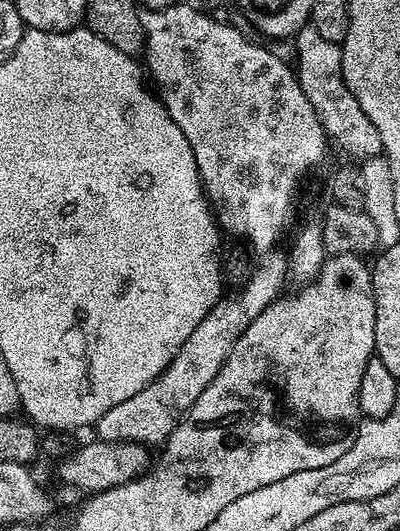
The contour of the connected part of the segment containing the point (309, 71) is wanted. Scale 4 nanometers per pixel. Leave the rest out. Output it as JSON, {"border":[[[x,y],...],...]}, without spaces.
{"border":[[[306,25],[294,37],[296,43],[296,63],[294,70],[296,79],[302,85],[302,93],[306,93],[306,98],[310,105],[314,105],[314,113],[318,113],[318,121],[322,121],[324,133],[346,154],[352,161],[365,161],[379,156],[384,150],[382,137],[378,137],[378,129],[362,113],[362,105],[354,101],[346,81],[342,77],[342,53],[341,44],[334,41],[326,41],[318,29],[311,25]]]}

